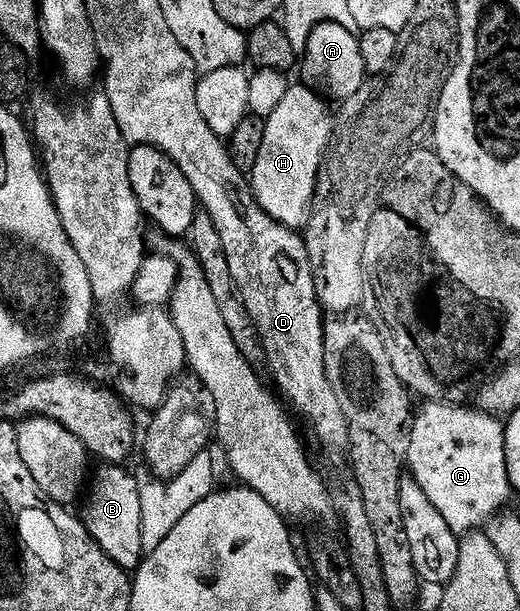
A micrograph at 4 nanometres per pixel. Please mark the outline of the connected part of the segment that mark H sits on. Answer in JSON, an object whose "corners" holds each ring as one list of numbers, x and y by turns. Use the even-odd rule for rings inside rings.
{"corners":[[295,83,288,88,277,111,266,118,264,141,257,165,249,174,249,184,261,208,286,229,306,230,311,217,311,202,315,199,319,171,335,135,335,117,329,106,314,90]]}

